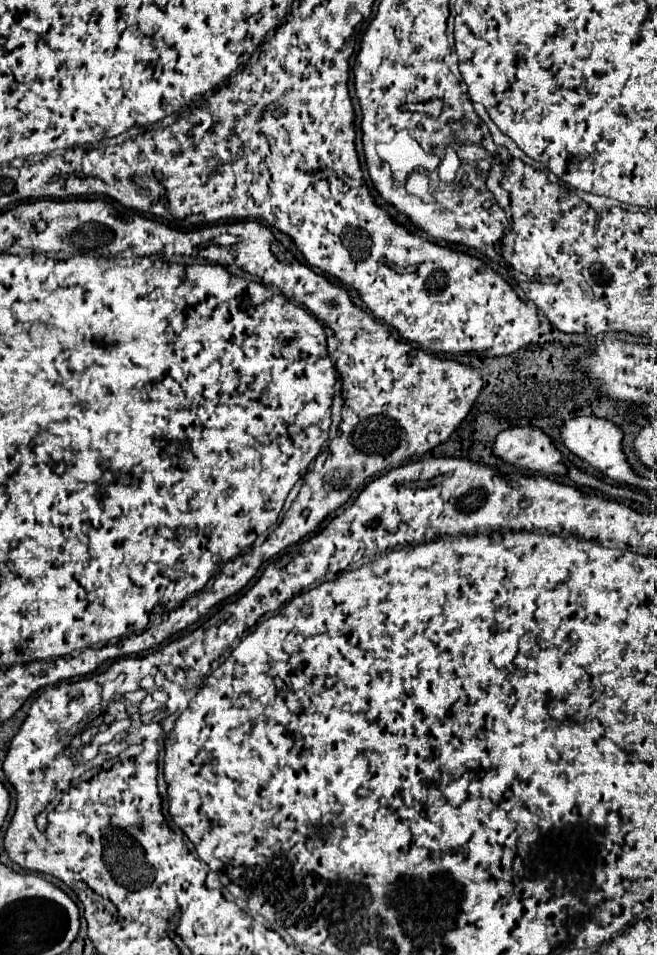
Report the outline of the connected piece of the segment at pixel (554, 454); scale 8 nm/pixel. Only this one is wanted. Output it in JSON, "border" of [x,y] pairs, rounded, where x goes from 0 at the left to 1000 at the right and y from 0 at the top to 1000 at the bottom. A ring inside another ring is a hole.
{"border":[[[779,448],[761,452],[752,475],[810,496],[865,496],[861,482],[822,448]]]}

